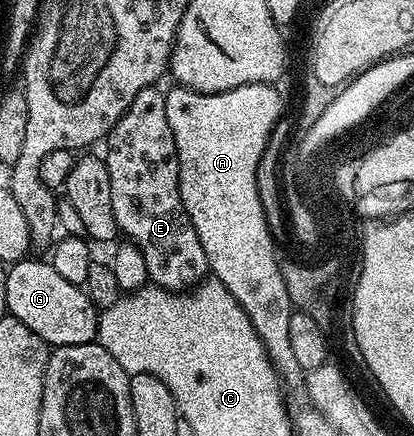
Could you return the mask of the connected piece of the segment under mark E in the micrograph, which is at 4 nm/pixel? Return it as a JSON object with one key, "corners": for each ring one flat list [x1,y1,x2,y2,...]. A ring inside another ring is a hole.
{"corners":[[148,86,134,97,130,107,108,133,108,149,104,151,103,158,110,176,110,199,119,232,138,246,151,282,169,292,179,292,199,284,207,276,209,267,198,233,194,231,189,215,180,201,177,147,170,130,169,119,166,118,165,92,159,89,157,86]]}

